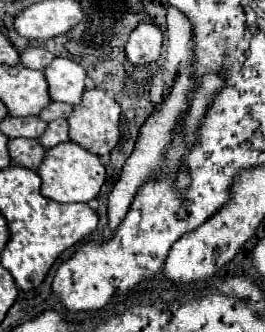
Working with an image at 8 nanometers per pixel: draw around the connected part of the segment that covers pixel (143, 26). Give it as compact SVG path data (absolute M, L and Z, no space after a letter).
M140 22L126 42L126 58L130 64L148 64L156 62L162 54L162 32L152 22Z

